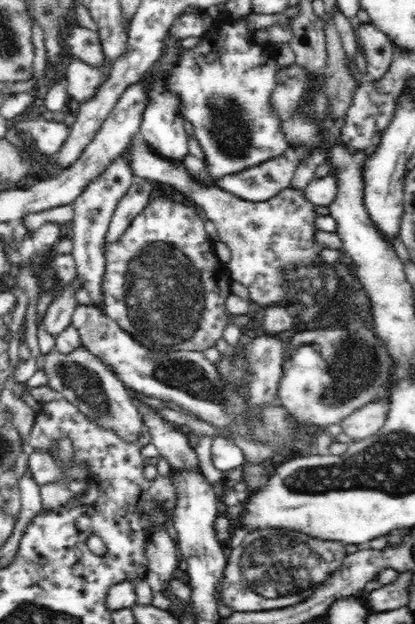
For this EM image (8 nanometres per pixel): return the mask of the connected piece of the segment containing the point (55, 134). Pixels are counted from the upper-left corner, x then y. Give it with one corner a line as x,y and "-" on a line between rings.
38,116
34,120
28,120
28,123
23,123
19,121
22,127
22,130
18,129
19,132
24,132
23,127
26,125
29,134
35,146
39,149
39,152
45,156
55,155
60,152
60,148
63,146
63,143
67,140
67,137
70,135
70,128
65,125
64,122
55,122
44,119
42,116

